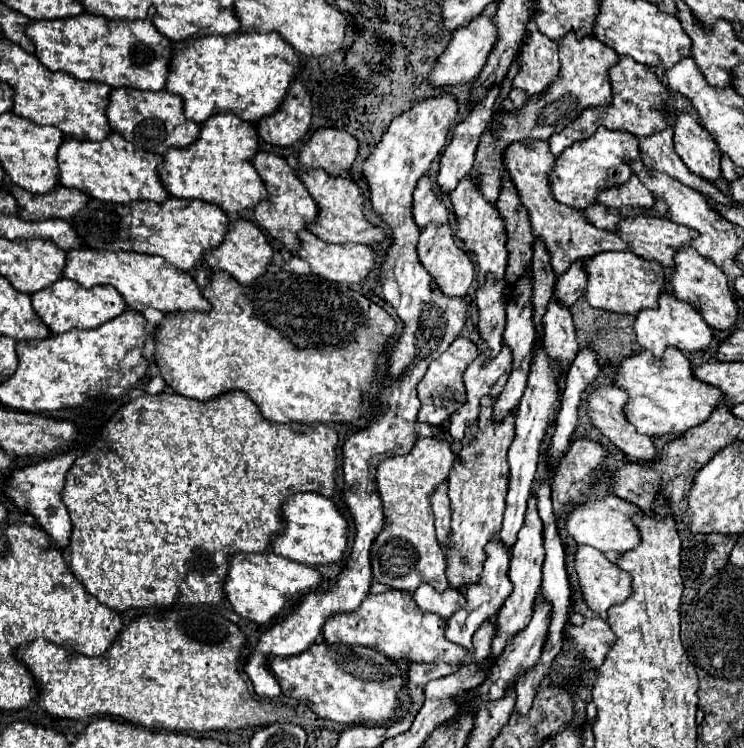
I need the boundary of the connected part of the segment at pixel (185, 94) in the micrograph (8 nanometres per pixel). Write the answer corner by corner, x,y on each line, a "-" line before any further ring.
277,32
191,38
175,44
167,90
183,98
185,116
197,124
217,112
231,112
241,120
255,122
271,116
283,104
299,68
301,60
297,52

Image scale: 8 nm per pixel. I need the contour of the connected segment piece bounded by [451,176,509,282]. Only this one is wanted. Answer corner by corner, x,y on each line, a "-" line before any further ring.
465,176
457,184
457,188
451,192
451,204
453,204
453,212
457,216
457,222
459,222
457,238
463,242
465,252
475,254
479,282
485,282
485,278
489,274
495,276
497,280
501,280
505,276
509,252
505,248
505,220
501,220
501,214
497,212
495,204
491,204
489,200
485,200
485,196
481,196
479,184
473,182
471,176

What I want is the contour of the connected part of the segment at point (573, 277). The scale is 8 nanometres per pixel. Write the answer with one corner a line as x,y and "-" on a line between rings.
577,260
575,264
569,266
567,272
563,272
559,276
559,280
555,282
555,298
559,302
563,302
565,306
571,306
577,298
583,296
585,292
585,286
587,286
587,272
583,268
585,260

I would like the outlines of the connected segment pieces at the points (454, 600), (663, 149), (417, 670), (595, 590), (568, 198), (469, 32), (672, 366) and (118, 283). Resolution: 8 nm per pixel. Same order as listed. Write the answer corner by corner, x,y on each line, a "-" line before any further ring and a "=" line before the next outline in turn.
421,584
413,592
413,598
423,612
433,612
433,614
441,616
443,620
449,620
449,616
453,616
457,610
465,608
465,596
457,588
449,588
441,594
441,592
435,592
435,588
431,584
=
667,126
665,130
641,138
641,148
645,150
645,158
653,162
657,170
669,170
669,168
685,168
685,164
679,160
679,156
673,150
673,128
=
409,664
409,684
407,684
407,688
409,688
409,694
413,698
413,706
409,710
413,710
417,714
419,706
421,706
423,688
429,680
447,676
455,670
457,668
449,666
449,664
=
577,546
575,570
583,596
597,614
605,614
613,604
625,602
631,592
633,578
593,546
=
597,128
591,138
575,142
555,160
553,172
549,176
555,200
575,208
589,208
597,202
597,192
625,184
625,180
633,176
629,160
641,160
637,136
629,136
629,132
611,132
607,128
=
483,14
475,16
467,26
461,26
457,28
457,32
453,32
453,40
449,42
447,50
439,56
433,72
429,74
429,82
433,86
447,86
447,84
453,86
459,82
475,80
477,72
481,72
481,68
485,66
485,60
493,50
495,42
497,42
497,26
493,24
493,18
=
667,348
661,358
655,358
651,352
625,358
619,366
615,384
629,394
625,406
627,420
637,432
649,436
683,436
689,428
703,424
717,406
725,404
721,390
697,380
687,356
677,348
=
81,248
67,252
67,266
63,270
63,278
75,280
85,288
93,288
97,284
115,286
121,296
125,296
127,306
133,310
145,312
147,308
157,308
161,312
209,312
211,304
205,302
205,296
189,272
181,272
173,268
173,264
165,264
161,256
137,254
137,252
109,252
109,250
93,250

